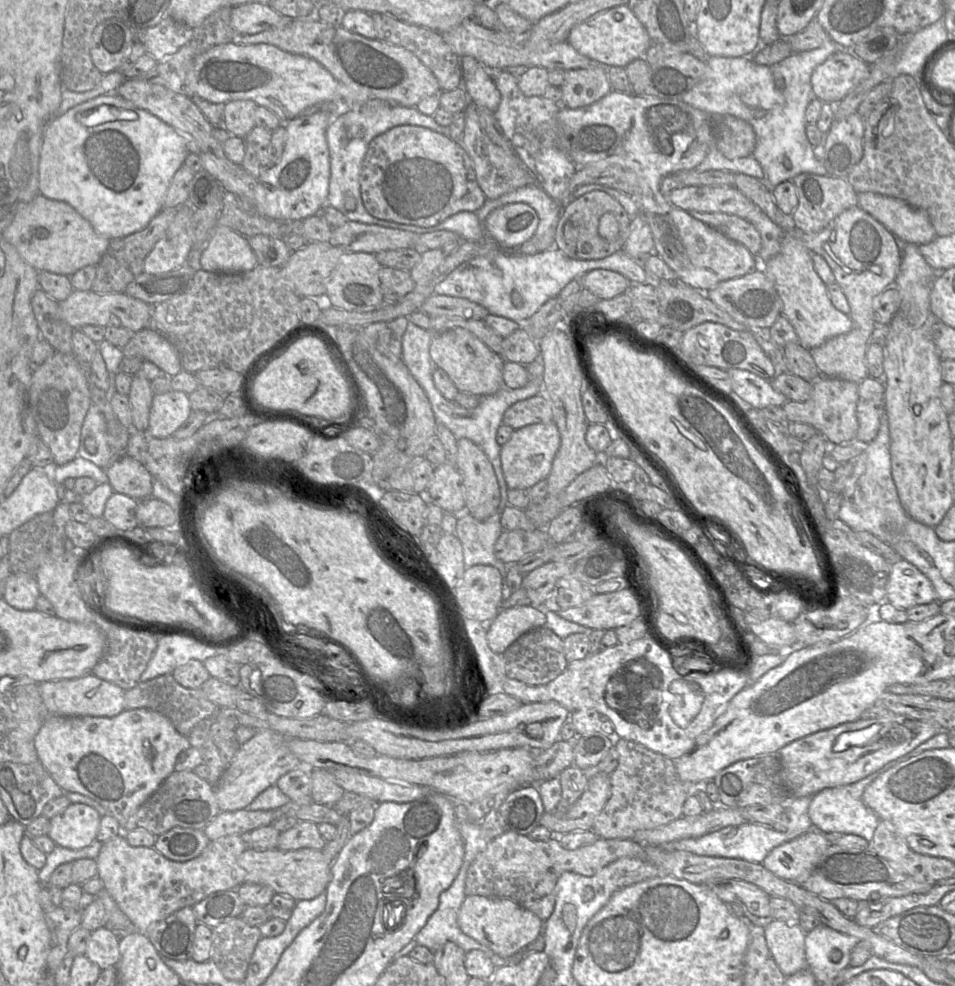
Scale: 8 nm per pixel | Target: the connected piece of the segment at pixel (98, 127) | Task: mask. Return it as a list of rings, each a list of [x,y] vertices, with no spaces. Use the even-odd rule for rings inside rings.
[[[117,93],[102,95],[69,109],[62,116],[54,117],[47,123],[40,148],[39,194],[48,199],[63,201],[71,205],[83,218],[89,221],[97,234],[109,240],[124,238],[144,229],[152,218],[163,209],[163,200],[171,180],[176,171],[184,164],[189,153],[186,140],[173,127],[147,110],[137,108],[132,102]]]

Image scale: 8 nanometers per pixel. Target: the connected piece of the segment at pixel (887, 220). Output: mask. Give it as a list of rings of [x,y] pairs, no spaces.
[[[875,192],[858,193],[857,197],[858,206],[878,220],[900,243],[923,245],[937,237],[924,210]]]

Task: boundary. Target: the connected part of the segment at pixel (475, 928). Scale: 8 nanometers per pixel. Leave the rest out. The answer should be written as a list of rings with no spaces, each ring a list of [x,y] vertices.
[[[479,895],[466,896],[458,914],[458,925],[463,933],[507,960],[543,933],[543,923],[536,914],[510,899]]]

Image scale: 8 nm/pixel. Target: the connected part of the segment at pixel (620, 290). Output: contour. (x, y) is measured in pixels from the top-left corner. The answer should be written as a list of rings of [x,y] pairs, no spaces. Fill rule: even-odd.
[[[605,269],[589,271],[580,280],[583,288],[591,291],[599,300],[608,300],[622,295],[632,284],[622,274]]]

